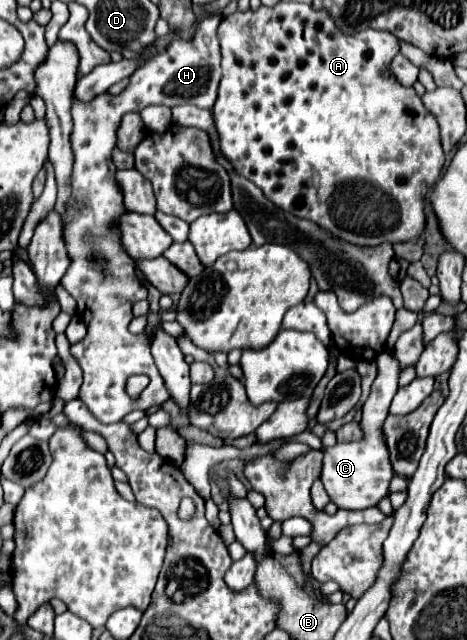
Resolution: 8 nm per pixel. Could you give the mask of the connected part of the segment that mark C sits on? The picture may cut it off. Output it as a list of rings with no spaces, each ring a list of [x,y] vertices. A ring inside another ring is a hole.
[[[391,350],[381,352],[377,358],[377,378],[371,386],[371,396],[367,398],[363,406],[363,418],[361,418],[361,428],[363,428],[363,440],[359,442],[337,442],[331,448],[323,446],[323,472],[321,472],[321,482],[325,486],[325,492],[329,494],[331,502],[337,508],[349,508],[349,510],[361,510],[361,508],[371,508],[377,506],[387,494],[389,494],[389,482],[395,476],[391,462],[389,462],[389,452],[387,444],[383,440],[383,422],[389,414],[391,400],[397,392],[397,380],[399,380],[399,364],[391,356]]]

